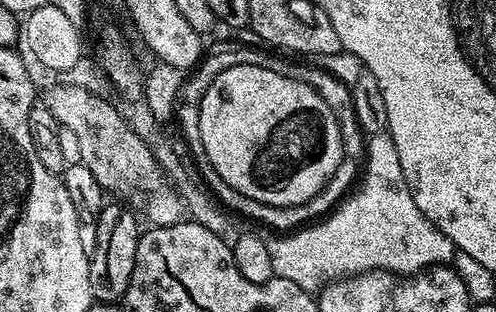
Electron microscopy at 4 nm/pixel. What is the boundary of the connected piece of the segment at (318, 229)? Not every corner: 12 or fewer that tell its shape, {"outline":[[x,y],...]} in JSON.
{"outline":[[388,132],[324,219],[270,236],[300,289],[455,256],[419,211]]}

